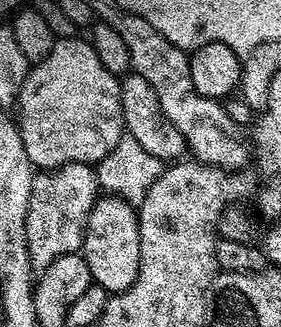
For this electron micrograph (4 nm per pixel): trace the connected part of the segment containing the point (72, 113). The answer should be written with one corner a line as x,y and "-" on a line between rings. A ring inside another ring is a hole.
58,37
49,55
30,69
16,100
23,148
41,172
72,162
101,162
126,133
118,75
103,68
92,42
65,37

